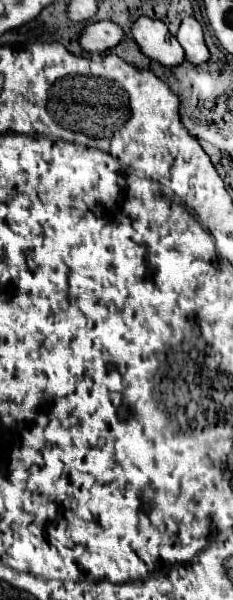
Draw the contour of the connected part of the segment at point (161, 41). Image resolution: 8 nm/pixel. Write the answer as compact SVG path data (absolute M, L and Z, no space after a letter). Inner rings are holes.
M140 17L132 25L132 37L140 45L140 51L162 63L164 67L176 67L184 61L178 39L168 31L166 23L152 17Z

